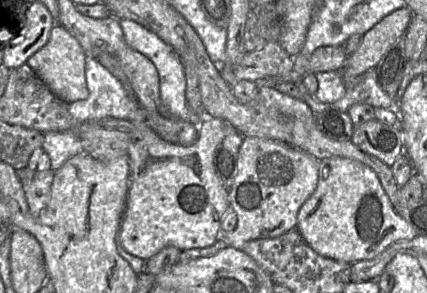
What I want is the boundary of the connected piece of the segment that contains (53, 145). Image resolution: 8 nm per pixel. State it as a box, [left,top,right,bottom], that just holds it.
[43,130,84,170]

